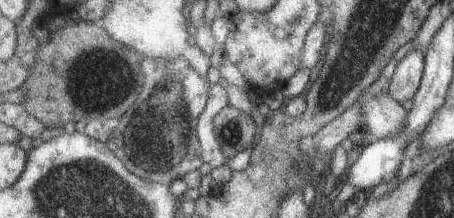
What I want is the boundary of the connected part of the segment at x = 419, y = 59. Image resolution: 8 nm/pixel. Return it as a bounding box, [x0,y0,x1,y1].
[388,48,425,104]

